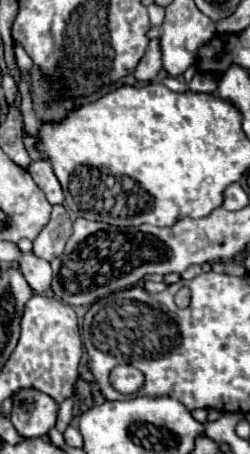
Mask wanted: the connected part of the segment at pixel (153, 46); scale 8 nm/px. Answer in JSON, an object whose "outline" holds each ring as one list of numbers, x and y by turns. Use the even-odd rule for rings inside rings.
{"outline":[[150,40,150,46,148,46,146,54,142,56,140,64,136,66,136,72,134,72,136,80,140,80,140,82,152,82,152,80,158,76,160,68,162,68,160,56,162,56,162,54,160,54,158,40]]}

